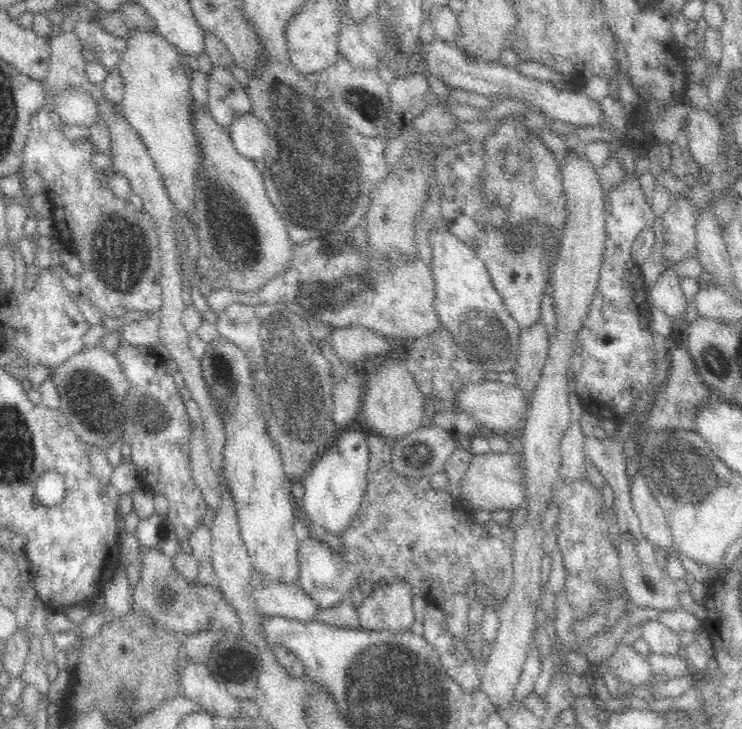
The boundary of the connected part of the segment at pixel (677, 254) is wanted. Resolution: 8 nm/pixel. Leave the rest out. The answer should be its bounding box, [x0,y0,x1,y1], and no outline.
[662,198,698,264]

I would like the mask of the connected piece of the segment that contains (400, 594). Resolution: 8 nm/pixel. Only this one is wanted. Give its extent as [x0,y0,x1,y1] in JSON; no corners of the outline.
[357,578,416,634]

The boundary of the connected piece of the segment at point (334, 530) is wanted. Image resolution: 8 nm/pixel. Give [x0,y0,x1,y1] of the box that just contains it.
[300,428,369,536]

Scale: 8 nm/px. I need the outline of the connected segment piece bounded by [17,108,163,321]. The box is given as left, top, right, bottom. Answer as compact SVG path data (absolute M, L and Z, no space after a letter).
M43 108L31 116L26 144L20 159L19 176L28 179L33 174L40 180L41 194L45 194L51 202L55 215L55 224L59 234L68 233L68 228L76 228L76 236L80 240L67 238L65 244L74 251L83 263L83 272L79 277L80 294L90 299L90 302L109 321L112 318L122 318L128 312L138 310L143 314L160 312L163 305L160 273L160 248L158 237L152 221L144 212L136 212L128 199L118 198L112 187L113 170L99 170L94 167L92 158L96 154L94 144L88 137L70 139L57 129L48 111Z

